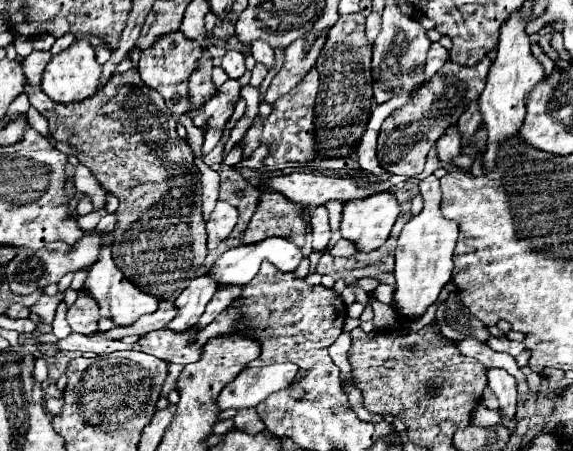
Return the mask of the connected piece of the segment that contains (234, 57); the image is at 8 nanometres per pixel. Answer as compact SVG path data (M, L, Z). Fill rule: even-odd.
M231 49L223 55L223 61L221 61L221 67L225 69L225 73L229 75L229 79L239 79L243 73L245 73L245 57L243 53Z

